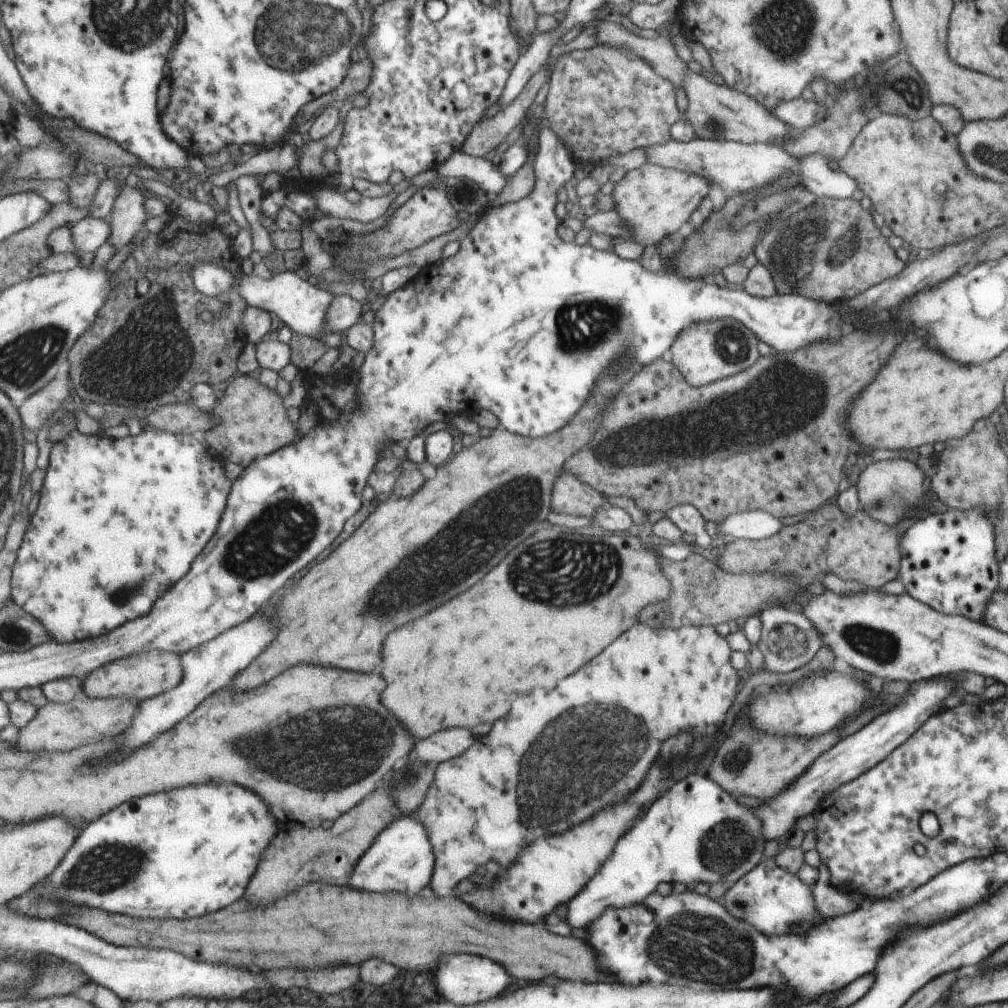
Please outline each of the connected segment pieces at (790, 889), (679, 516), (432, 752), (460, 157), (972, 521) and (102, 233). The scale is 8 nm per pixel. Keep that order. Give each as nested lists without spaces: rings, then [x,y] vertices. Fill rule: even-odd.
[[[772,858],[761,860],[761,864],[733,883],[719,897],[719,902],[728,910],[729,916],[747,922],[759,934],[769,938],[787,934],[791,926],[817,926],[825,922],[825,918],[819,916],[815,910],[811,887],[805,886],[795,874],[789,874],[787,870],[775,866]]]
[[[690,502],[675,507],[671,512],[666,513],[677,528],[682,532],[684,537],[692,539],[701,548],[706,548],[710,543],[710,537],[704,529],[704,522],[696,509],[696,505]]]
[[[451,728],[425,738],[427,742],[417,742],[417,748],[413,748],[413,756],[423,763],[439,764],[463,754],[474,739],[465,728]]]
[[[460,150],[453,152],[447,160],[435,168],[438,176],[457,177],[471,180],[478,184],[481,190],[494,195],[501,189],[508,179],[501,175],[497,165],[483,157],[469,156]]]
[[[989,508],[947,509],[946,512],[918,519],[901,534],[901,566],[898,580],[903,584],[905,593],[937,612],[947,616],[963,616],[967,620],[981,623],[983,612],[995,594],[999,582],[995,540],[996,525],[989,516]]]
[[[85,217],[81,222],[74,224],[71,234],[75,246],[83,252],[95,252],[108,242],[112,233],[109,219]]]

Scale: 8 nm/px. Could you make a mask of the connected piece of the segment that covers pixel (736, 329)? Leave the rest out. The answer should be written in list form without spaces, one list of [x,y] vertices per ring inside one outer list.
[[[723,318],[693,324],[680,332],[669,348],[668,359],[676,365],[681,376],[693,387],[700,387],[725,377],[736,375],[752,366],[757,360],[755,336],[745,325]]]

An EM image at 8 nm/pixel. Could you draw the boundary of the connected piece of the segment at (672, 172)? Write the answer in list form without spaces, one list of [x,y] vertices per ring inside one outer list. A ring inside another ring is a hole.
[[[647,162],[628,170],[613,184],[609,206],[611,211],[623,218],[625,228],[629,228],[626,240],[644,247],[647,242],[661,242],[680,232],[703,196],[709,192],[709,187],[705,177]]]

